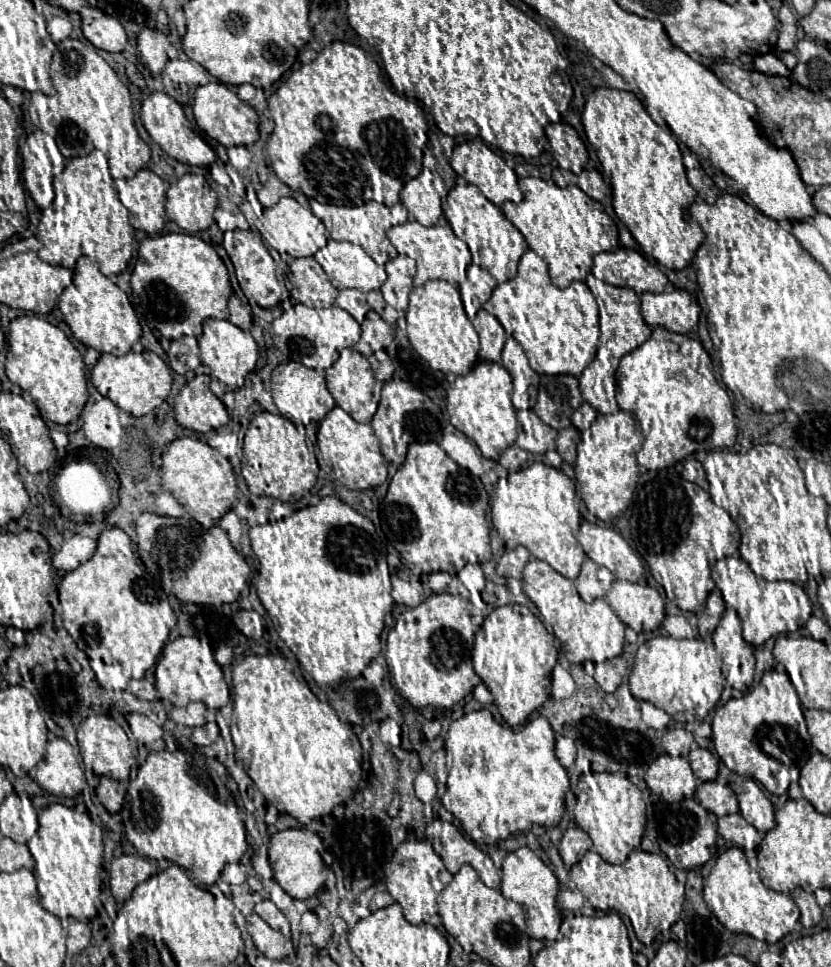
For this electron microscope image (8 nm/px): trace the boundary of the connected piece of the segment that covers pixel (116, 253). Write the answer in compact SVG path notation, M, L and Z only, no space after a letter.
M44 133L44 147L52 161L52 187L56 197L50 207L42 211L37 238L42 241L38 257L50 265L74 269L78 257L86 255L100 263L106 277L120 275L128 269L134 249L134 227L128 219L128 209L120 203L114 179L108 169L108 157L102 151L92 151L86 157L65 158L54 137Z

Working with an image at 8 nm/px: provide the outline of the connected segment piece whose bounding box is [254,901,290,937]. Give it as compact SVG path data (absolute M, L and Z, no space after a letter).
M260 901L260 903L256 903L254 911L256 911L272 929L278 929L282 935L290 937L290 923L288 923L286 915L284 915L272 901Z

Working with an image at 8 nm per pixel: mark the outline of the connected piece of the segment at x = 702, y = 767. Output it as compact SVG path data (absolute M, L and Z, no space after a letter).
M696 747L696 749L690 751L688 759L690 759L694 775L700 781L714 781L716 779L716 775L718 775L718 759L708 749Z

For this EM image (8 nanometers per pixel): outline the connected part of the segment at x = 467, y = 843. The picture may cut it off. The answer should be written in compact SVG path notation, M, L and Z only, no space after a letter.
M435 818L426 827L426 833L450 873L456 873L464 863L468 863L474 867L486 887L500 889L500 873L494 867L490 855L474 845L474 841L464 837L452 823Z

